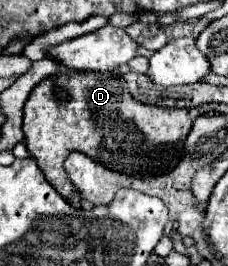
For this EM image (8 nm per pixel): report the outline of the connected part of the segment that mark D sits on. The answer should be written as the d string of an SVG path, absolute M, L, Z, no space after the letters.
M67 70L67 72L57 72L43 82L39 82L23 108L23 132L25 132L25 146L29 154L37 160L39 168L43 170L47 182L65 198L69 200L75 192L74 185L65 174L63 162L65 156L71 150L85 152L91 156L95 162L105 164L111 170L129 174L129 176L149 176L149 174L165 174L177 166L181 160L181 150L183 150L183 140L187 138L193 120L197 118L199 108L185 110L185 108L161 108L161 106L151 106L135 100L129 90L125 88L127 82L123 76L113 74L113 72L77 72L77 70Z

